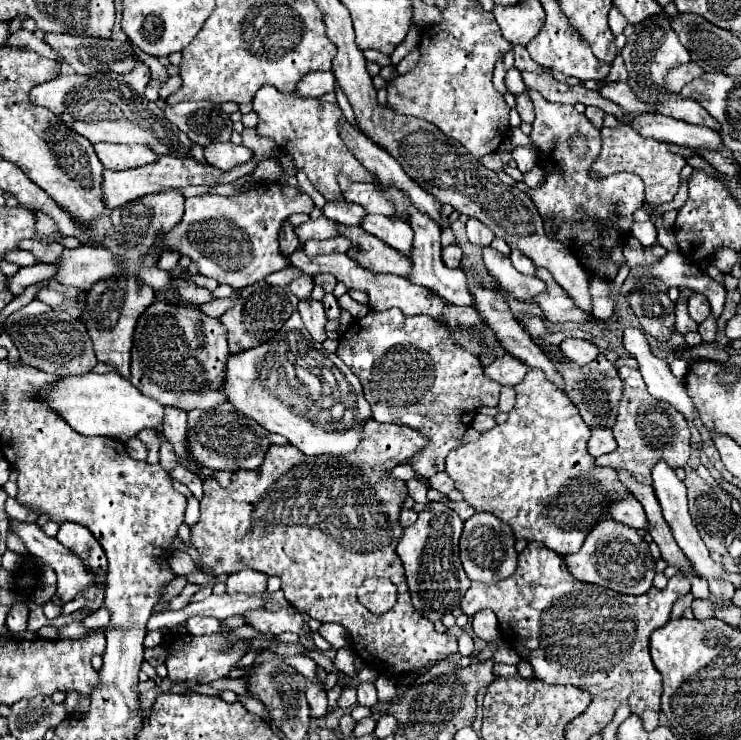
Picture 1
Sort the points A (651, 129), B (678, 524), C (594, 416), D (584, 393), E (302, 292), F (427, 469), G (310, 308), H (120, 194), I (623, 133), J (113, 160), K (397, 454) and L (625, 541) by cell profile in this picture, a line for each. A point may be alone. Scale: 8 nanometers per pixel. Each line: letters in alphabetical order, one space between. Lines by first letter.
A
B
C D
E
F
G
H
I
J
K
L

